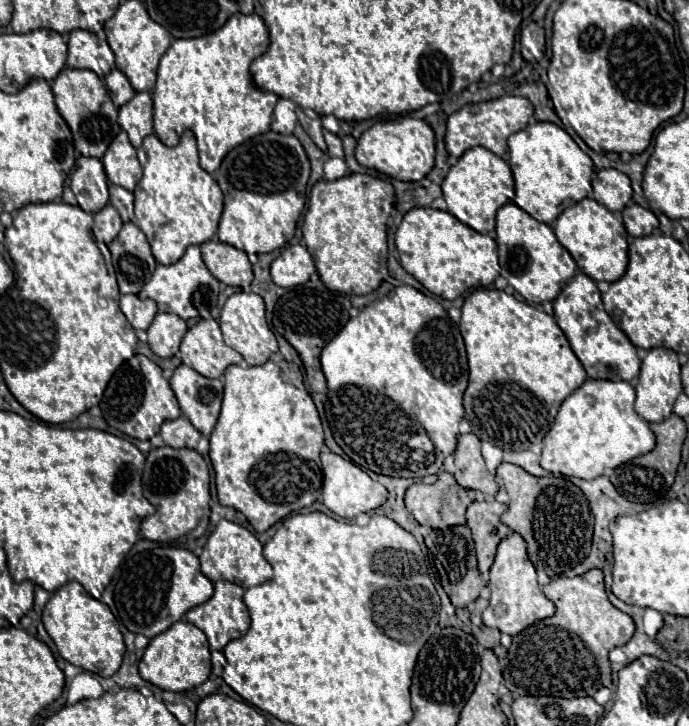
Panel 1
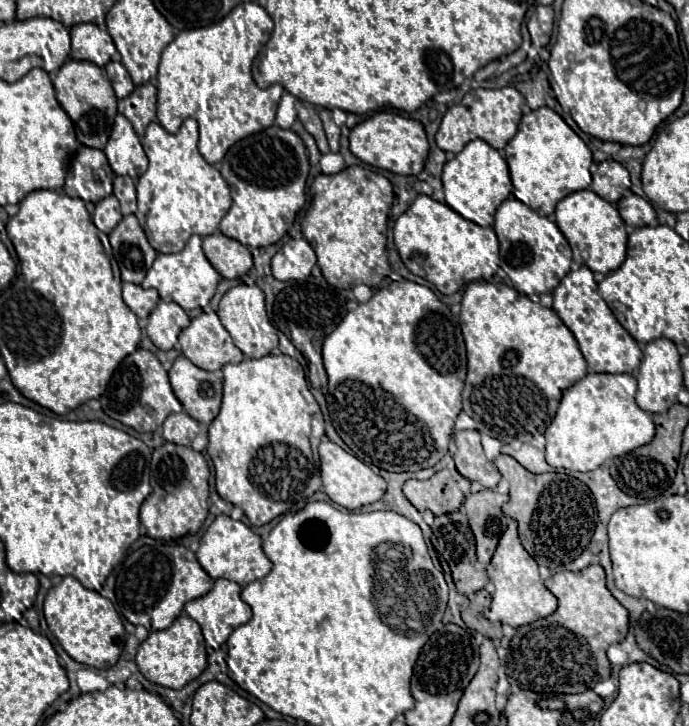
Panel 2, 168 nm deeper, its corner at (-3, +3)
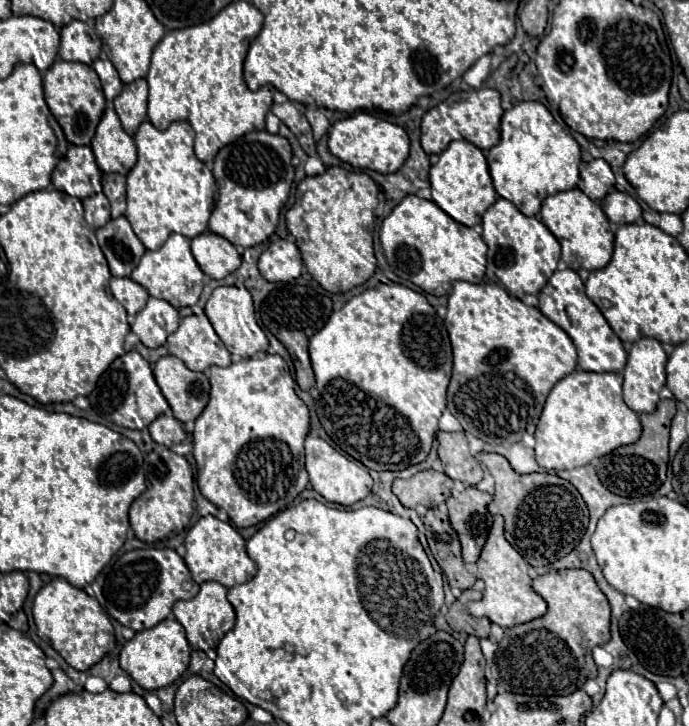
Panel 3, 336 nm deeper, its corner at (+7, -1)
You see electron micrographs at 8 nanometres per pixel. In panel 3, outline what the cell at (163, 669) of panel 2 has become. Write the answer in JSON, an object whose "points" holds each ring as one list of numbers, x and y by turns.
{"points":[[165,619,151,629,135,633,135,637,125,643,119,655,121,667,133,677,137,685,141,685,147,691,157,691,161,687,173,685,187,671,189,659,191,659,191,649,187,643,185,629,175,619]]}

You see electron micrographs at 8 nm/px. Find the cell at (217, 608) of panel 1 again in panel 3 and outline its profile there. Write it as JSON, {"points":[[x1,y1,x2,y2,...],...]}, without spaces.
{"points":[[217,581,201,583,201,589,193,599,177,601,173,605,173,613,175,613,177,621,185,627,189,645,193,649,201,649,201,651,215,649,219,645,219,641,223,639,223,635,227,631,231,631,235,625,235,611,231,607,231,603,227,601,227,589]]}

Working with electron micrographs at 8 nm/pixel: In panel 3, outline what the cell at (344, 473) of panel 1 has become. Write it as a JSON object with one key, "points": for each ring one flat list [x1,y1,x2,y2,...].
{"points":[[309,435,307,441,305,441,305,467,307,467,309,481,311,481,313,489,321,497,325,497,329,503,351,507,371,493,371,487,373,487,371,475,365,469,357,467,347,457,343,457,341,453,337,453,327,441,323,441,319,437]]}

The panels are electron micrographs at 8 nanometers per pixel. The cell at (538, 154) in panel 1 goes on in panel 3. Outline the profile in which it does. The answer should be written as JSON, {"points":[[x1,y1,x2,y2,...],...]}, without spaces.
{"points":[[521,101,503,113,501,141,489,149,487,161,497,193,517,205,521,213,533,217,547,197,577,187,581,149,543,103]]}

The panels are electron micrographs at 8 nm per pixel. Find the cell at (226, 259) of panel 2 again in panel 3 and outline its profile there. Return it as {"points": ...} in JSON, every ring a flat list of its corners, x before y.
{"points":[[205,231,191,241,191,251,201,271,211,279,225,279,241,265,239,251,221,235]]}

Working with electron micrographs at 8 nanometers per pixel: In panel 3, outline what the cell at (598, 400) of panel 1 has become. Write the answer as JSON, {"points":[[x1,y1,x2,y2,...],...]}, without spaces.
{"points":[[575,371,563,377,547,395,541,419,535,431,535,457,547,471,575,469,595,457,603,457,621,445,635,443,641,437,641,423,621,395,623,377,619,373]]}

